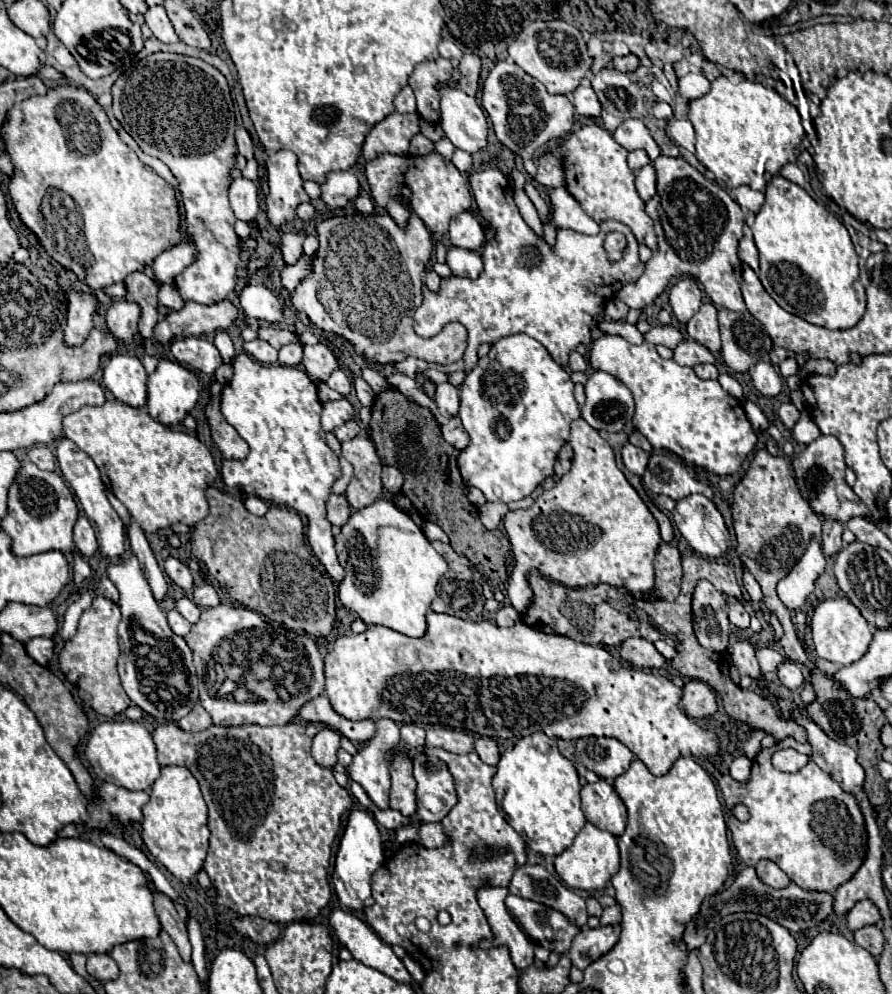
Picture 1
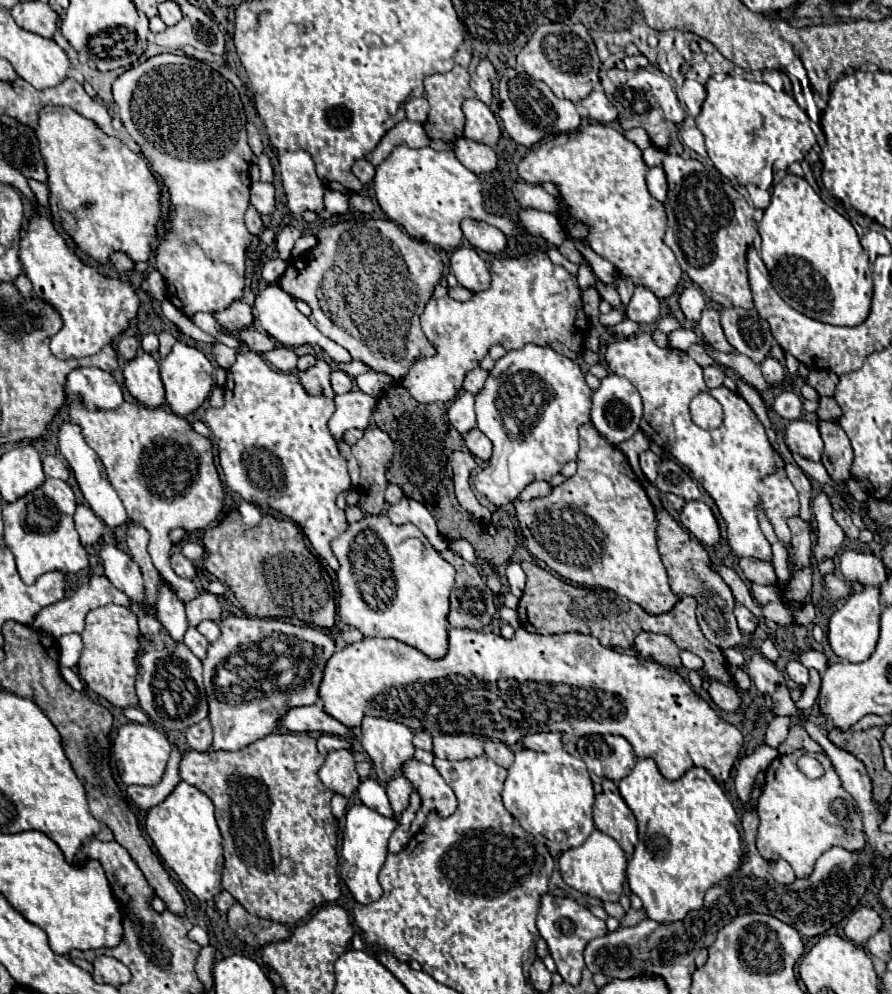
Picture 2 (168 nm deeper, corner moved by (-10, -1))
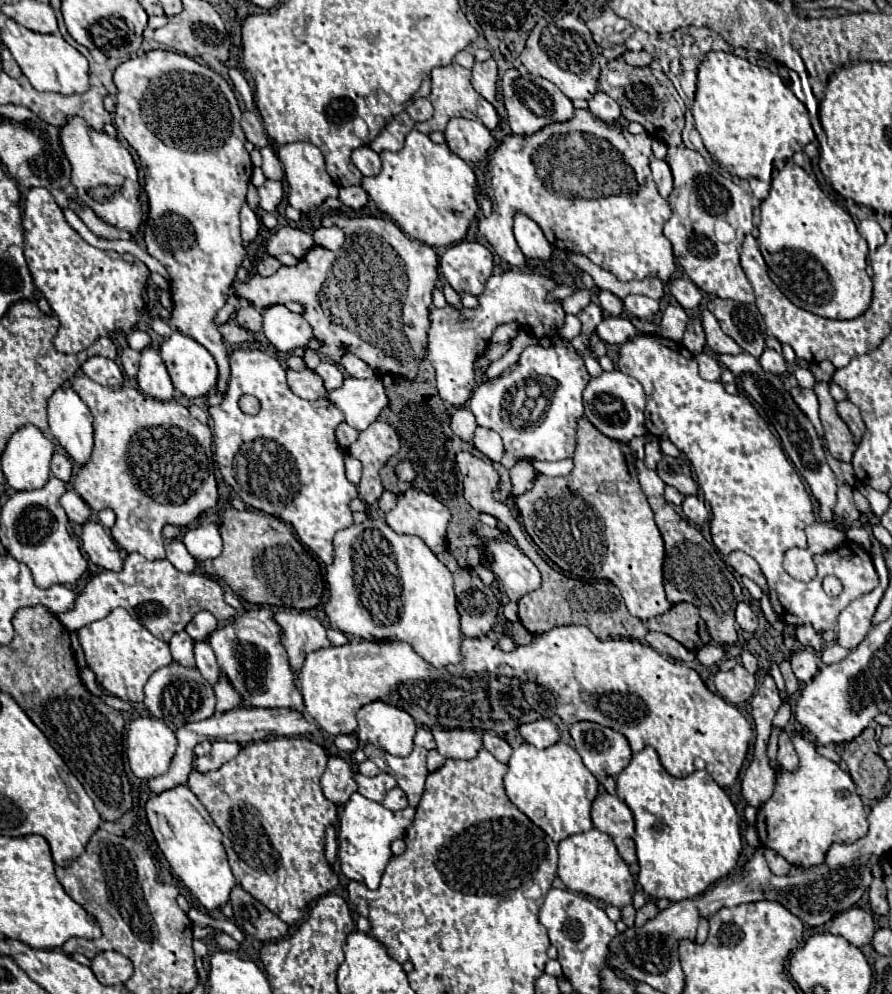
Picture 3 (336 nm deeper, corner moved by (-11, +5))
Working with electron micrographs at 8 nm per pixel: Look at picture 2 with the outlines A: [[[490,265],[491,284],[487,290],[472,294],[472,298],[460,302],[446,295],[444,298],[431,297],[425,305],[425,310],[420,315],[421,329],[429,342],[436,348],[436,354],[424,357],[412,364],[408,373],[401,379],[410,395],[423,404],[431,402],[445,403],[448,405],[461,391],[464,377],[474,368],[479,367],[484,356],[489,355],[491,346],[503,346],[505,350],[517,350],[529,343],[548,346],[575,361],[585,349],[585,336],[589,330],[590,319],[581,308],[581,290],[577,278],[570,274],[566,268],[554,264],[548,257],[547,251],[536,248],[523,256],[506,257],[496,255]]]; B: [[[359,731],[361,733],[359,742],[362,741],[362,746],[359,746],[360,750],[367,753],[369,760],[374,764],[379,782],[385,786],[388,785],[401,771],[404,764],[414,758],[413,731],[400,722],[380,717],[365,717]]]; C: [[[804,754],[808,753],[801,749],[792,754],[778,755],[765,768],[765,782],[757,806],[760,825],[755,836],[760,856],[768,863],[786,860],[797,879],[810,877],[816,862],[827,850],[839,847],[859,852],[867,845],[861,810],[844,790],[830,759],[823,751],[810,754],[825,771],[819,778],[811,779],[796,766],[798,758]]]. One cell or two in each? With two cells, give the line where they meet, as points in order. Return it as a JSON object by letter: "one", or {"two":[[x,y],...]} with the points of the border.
{"A":"one","B":"one","C":"one"}

